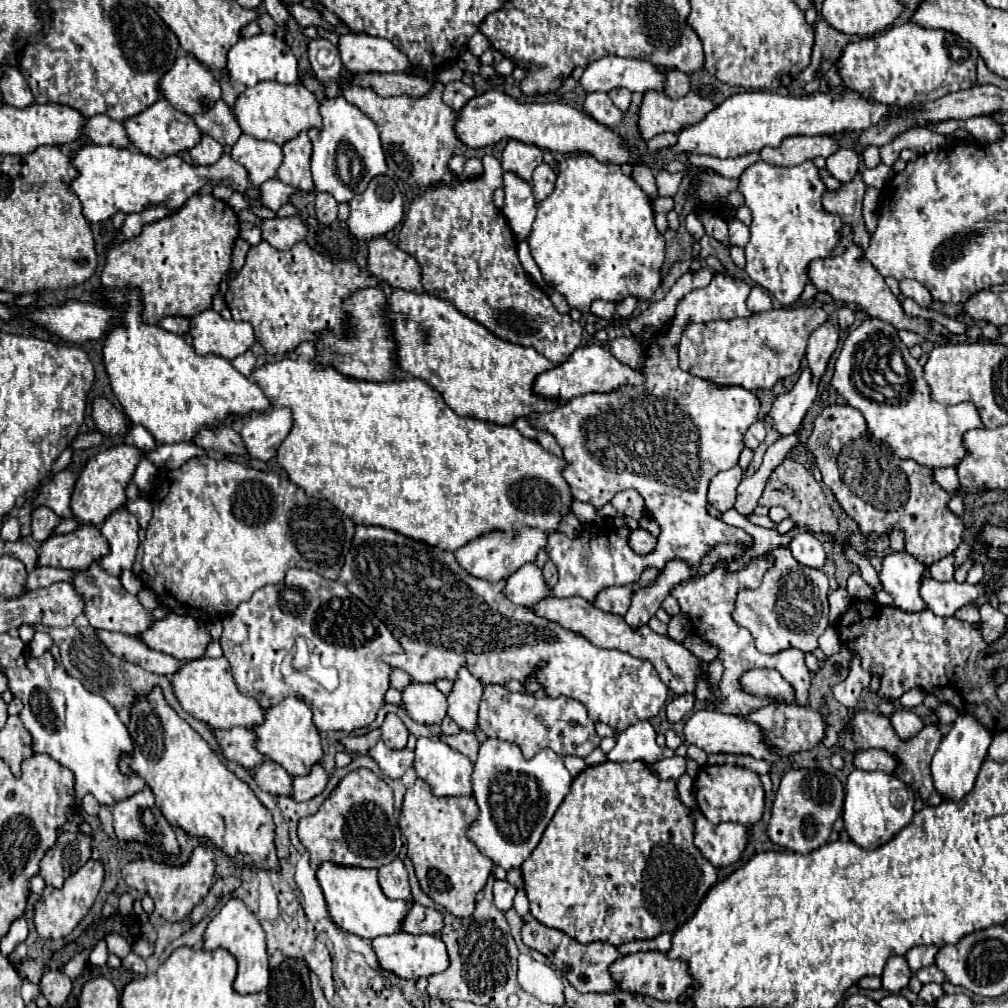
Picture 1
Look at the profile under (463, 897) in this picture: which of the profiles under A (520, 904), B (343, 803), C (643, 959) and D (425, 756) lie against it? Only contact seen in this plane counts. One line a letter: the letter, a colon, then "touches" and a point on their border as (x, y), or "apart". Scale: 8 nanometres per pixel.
A: apart
B: touches (400, 830)
C: apart
D: touches (443, 795)

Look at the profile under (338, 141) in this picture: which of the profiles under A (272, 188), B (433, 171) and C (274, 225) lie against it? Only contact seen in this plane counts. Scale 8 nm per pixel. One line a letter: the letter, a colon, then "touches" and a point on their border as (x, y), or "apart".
A: apart
B: touches (375, 126)
C: apart

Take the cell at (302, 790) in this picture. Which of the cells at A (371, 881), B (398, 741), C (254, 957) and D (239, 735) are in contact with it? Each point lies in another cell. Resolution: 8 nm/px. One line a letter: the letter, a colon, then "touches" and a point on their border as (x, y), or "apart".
A: apart
B: apart
C: apart
D: apart

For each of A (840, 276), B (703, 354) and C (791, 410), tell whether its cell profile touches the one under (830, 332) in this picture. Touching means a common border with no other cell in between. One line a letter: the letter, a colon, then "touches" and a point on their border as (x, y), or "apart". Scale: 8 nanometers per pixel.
A: apart
B: touches (811, 333)
C: touches (810, 376)

